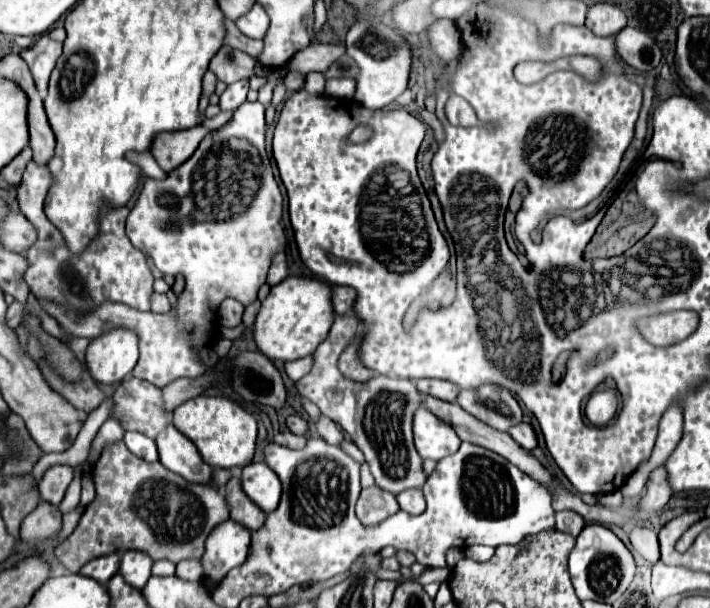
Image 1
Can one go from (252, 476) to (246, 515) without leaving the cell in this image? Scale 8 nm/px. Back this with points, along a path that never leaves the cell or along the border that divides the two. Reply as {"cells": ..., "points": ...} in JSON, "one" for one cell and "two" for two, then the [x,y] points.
{"cells":"two","points":[[242,468],[241,487],[243,491],[266,514]]}

